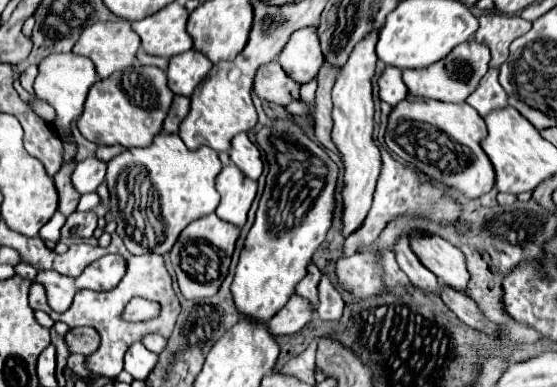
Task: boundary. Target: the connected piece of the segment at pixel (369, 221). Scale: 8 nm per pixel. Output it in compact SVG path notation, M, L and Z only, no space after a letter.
M381 149L381 153L383 153L383 171L381 171L379 181L377 181L377 189L375 189L375 197L373 197L373 207L371 207L367 219L363 221L363 229L361 231L355 231L355 233L351 233L347 237L345 247L343 247L345 257L357 253L363 243L369 245L371 239L375 239L379 235L379 231L387 225L387 221L391 221L397 215L403 215L403 213L429 215L431 219L443 221L443 223L451 223L451 221L455 221L459 217L461 207L453 199L449 199L437 187L433 187L429 183L421 183L415 169L411 169L411 167L395 161L385 149Z

